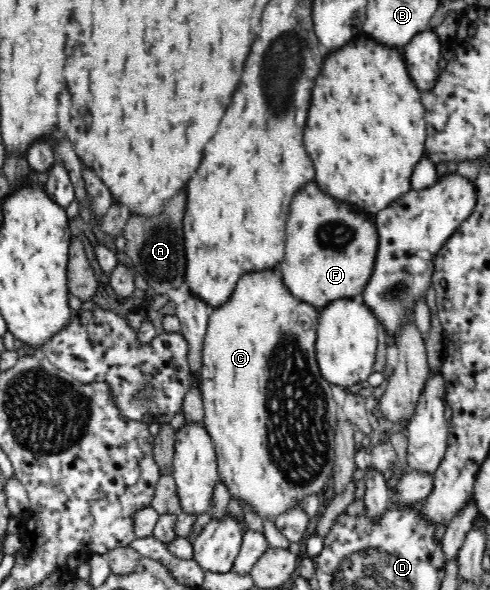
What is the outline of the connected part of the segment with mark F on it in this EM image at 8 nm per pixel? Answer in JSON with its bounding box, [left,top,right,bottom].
[277,185,378,311]

